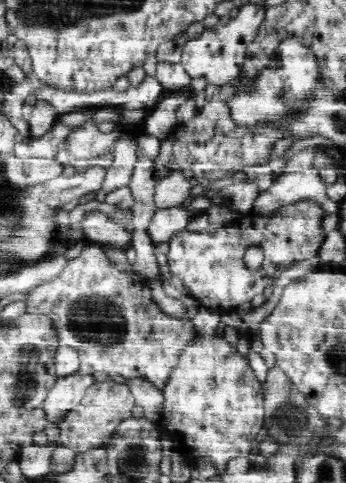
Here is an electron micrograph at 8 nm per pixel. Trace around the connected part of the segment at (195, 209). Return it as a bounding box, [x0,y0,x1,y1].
[148,196,210,243]

